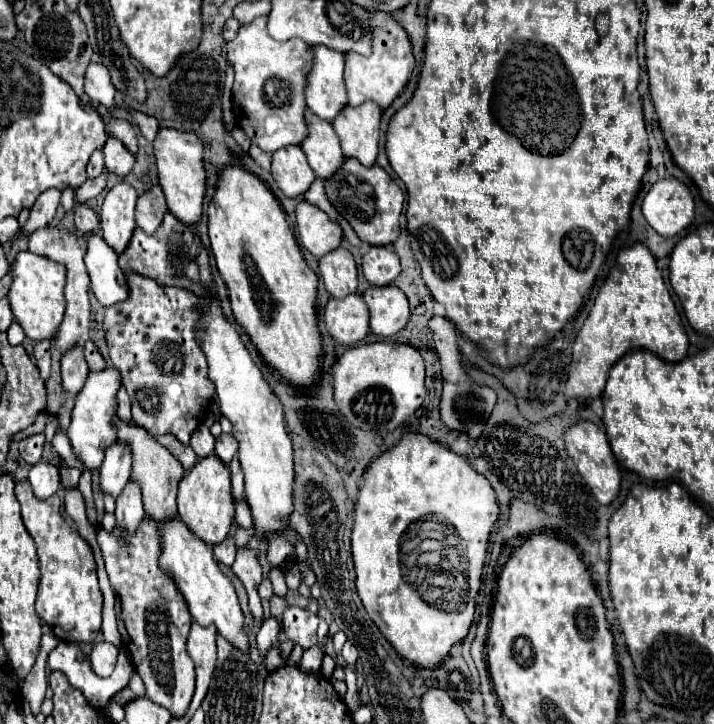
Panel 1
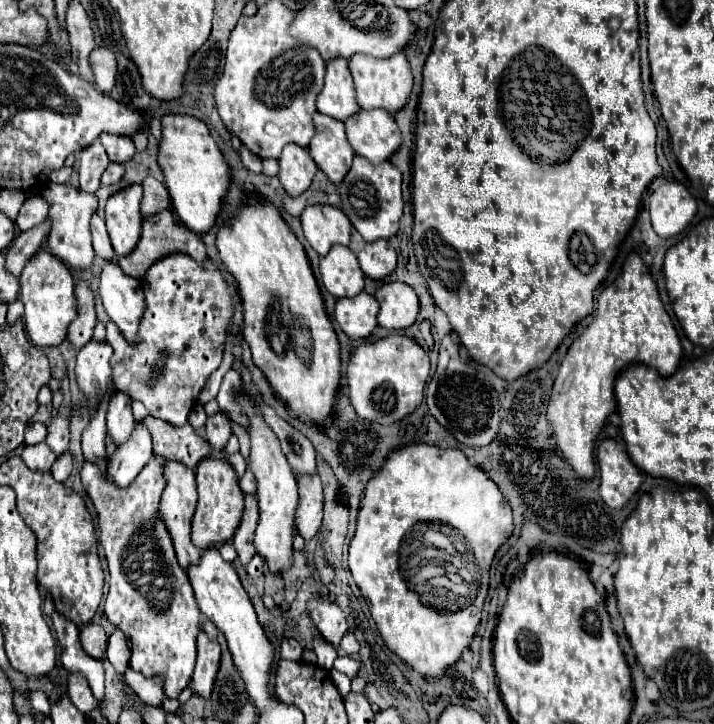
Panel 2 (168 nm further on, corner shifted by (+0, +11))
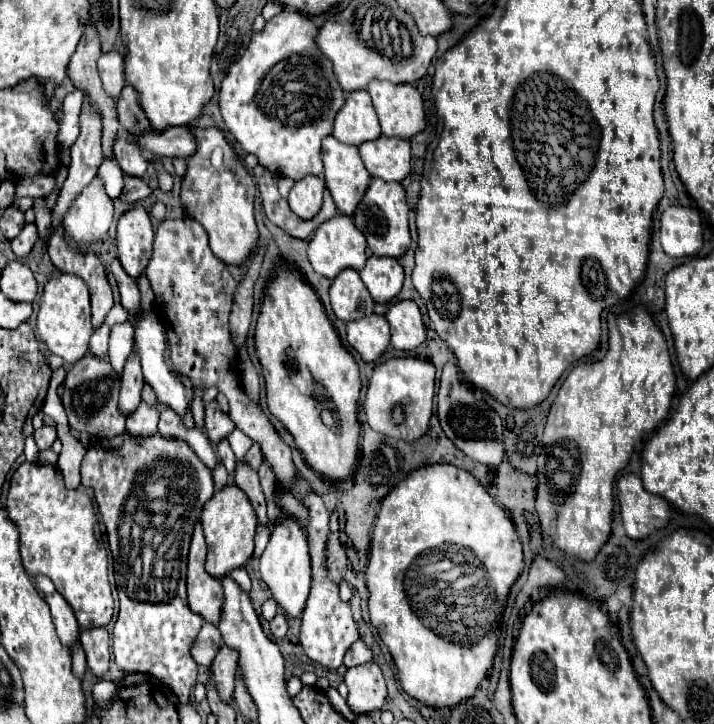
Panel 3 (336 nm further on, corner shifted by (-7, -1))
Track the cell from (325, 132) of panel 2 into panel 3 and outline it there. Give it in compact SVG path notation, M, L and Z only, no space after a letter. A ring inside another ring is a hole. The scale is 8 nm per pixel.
M327 136L323 140L323 164L325 184L339 212L345 216L353 216L371 182L371 174L363 166L359 150L341 144L333 136Z

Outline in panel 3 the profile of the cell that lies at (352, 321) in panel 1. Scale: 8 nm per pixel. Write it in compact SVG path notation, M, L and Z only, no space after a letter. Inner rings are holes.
M371 314L361 320L347 322L347 342L365 362L375 362L389 346L389 324L385 316Z

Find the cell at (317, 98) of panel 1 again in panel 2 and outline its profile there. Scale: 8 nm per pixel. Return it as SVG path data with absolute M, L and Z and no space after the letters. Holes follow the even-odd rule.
M338 56L338 60L330 60L326 64L324 88L316 98L318 112L332 116L336 120L344 120L358 112L358 104L354 100L354 84L348 70L348 62Z

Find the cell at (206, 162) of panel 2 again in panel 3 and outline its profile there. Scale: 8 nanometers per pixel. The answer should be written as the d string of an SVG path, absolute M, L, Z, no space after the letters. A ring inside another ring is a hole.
M195 128L193 130L199 146L197 152L187 160L187 176L183 178L181 202L189 218L201 222L209 234L209 246L213 254L233 266L243 266L247 258L255 252L259 232L253 216L255 182L249 170L239 162L233 148L227 144L225 136L217 128ZM215 150L223 152L221 164L213 164L211 156Z

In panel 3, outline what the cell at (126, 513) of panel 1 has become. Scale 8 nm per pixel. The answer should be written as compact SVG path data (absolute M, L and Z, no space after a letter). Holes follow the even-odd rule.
M141 400L139 406L127 416L127 430L133 436L153 434L153 432L157 432L157 420L159 420L157 408L147 404L145 400Z

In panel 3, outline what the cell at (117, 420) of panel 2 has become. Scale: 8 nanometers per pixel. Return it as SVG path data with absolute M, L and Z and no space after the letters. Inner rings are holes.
M131 350L125 366L123 366L123 376L121 376L121 396L119 396L119 406L121 412L127 416L137 408L141 400L141 390L143 390L143 374L141 374L141 362L135 350Z

